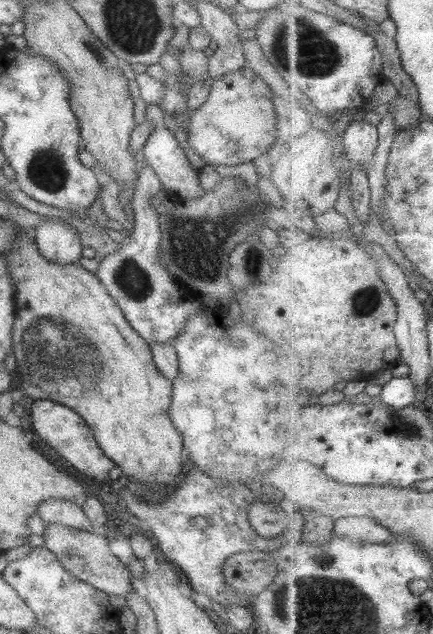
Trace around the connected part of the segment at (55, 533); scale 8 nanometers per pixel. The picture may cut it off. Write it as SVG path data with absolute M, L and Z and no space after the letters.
M45 524L42 534L46 548L55 554L63 568L76 578L91 584L94 588L125 598L133 590L132 571L121 562L108 547L107 539L96 532L76 530L62 524Z

